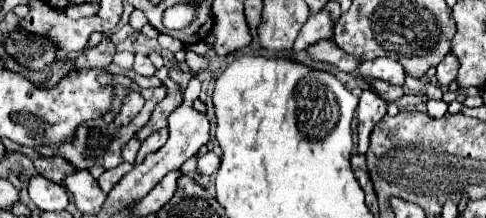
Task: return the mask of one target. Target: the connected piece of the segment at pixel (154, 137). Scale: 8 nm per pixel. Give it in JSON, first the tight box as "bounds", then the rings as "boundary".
{"bounds":[136,129,168,163],"boundary":[[[160,129],[160,131],[156,131],[156,133],[152,133],[146,141],[144,141],[144,145],[140,147],[140,151],[138,151],[138,157],[136,157],[136,163],[142,163],[144,161],[144,157],[148,155],[148,153],[152,153],[152,151],[158,151],[164,143],[166,143],[166,139],[168,139],[168,129]]]}

